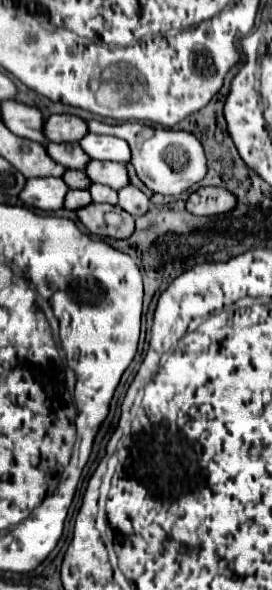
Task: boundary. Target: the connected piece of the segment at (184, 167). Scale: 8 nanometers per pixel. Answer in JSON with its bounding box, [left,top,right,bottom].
[88,120,208,196]

